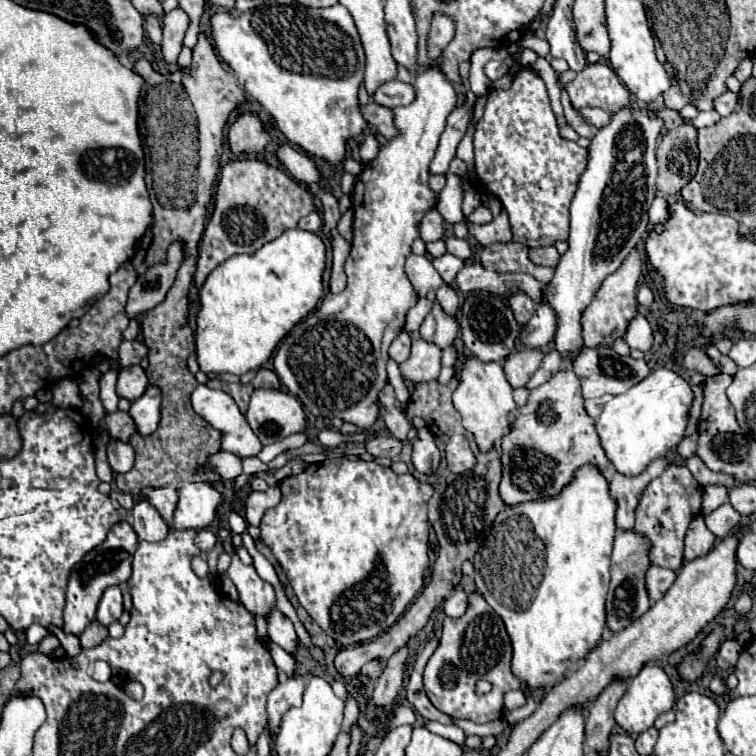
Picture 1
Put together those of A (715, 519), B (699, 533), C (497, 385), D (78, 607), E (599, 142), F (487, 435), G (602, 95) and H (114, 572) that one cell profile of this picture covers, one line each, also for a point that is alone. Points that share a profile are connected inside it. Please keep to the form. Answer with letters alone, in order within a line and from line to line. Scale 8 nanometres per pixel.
A
B
C F
D H
E
G

